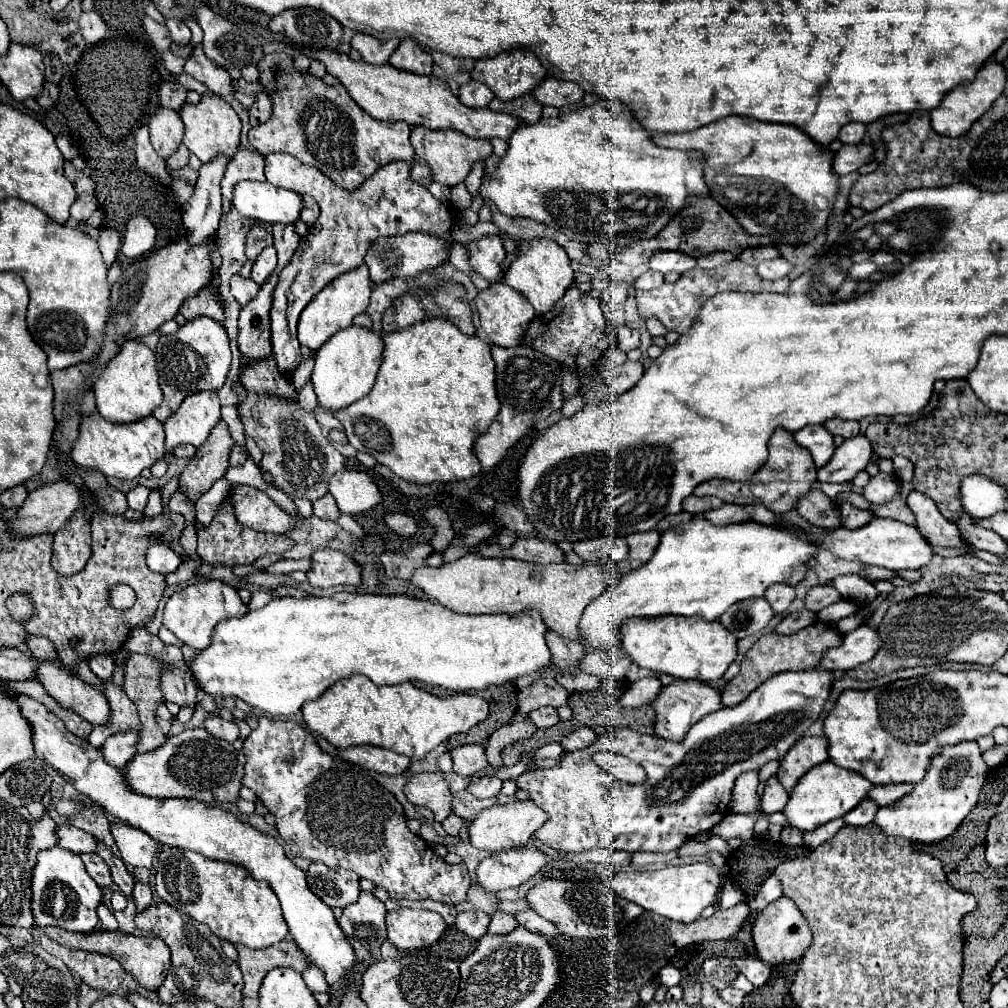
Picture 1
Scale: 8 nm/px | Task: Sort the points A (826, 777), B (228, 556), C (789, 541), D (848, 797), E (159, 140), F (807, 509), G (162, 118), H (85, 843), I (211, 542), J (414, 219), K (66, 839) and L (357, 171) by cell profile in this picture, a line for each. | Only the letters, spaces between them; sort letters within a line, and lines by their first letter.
A D
B I
C
E G
F
H K
J
L

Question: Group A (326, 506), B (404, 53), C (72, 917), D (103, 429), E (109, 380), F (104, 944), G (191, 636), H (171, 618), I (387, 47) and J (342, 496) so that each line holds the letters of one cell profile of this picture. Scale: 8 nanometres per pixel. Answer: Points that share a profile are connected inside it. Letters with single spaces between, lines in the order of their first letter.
A
B
C
D
E
F
G H
I
J

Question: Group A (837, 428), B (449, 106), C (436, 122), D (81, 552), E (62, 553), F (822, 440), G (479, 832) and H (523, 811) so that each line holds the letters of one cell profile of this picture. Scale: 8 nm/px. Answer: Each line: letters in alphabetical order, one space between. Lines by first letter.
A
B C
D E
F
G H

